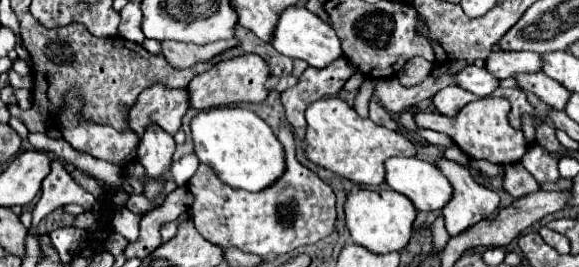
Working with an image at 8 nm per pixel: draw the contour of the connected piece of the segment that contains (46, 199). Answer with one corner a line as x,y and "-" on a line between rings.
53,159
51,173
47,175
47,179
43,181
43,187
41,187
41,199
33,209
33,231
39,235
39,231
37,231
39,221
47,213
51,213
53,209
57,209
61,205
67,205
67,203
73,203
71,197
77,197
77,205
83,205
85,209
91,209
97,201
91,193
87,193
85,189
81,189
73,181
73,177
65,169
63,161

